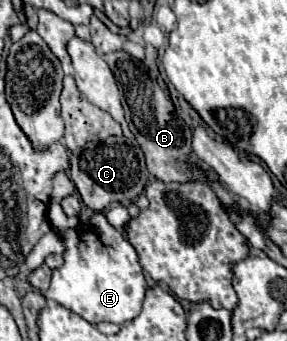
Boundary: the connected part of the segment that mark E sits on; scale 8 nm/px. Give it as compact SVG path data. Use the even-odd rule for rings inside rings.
M93 214L89 230L65 230L65 264L53 270L47 298L57 300L91 324L123 324L141 312L147 280L135 248L103 214Z

